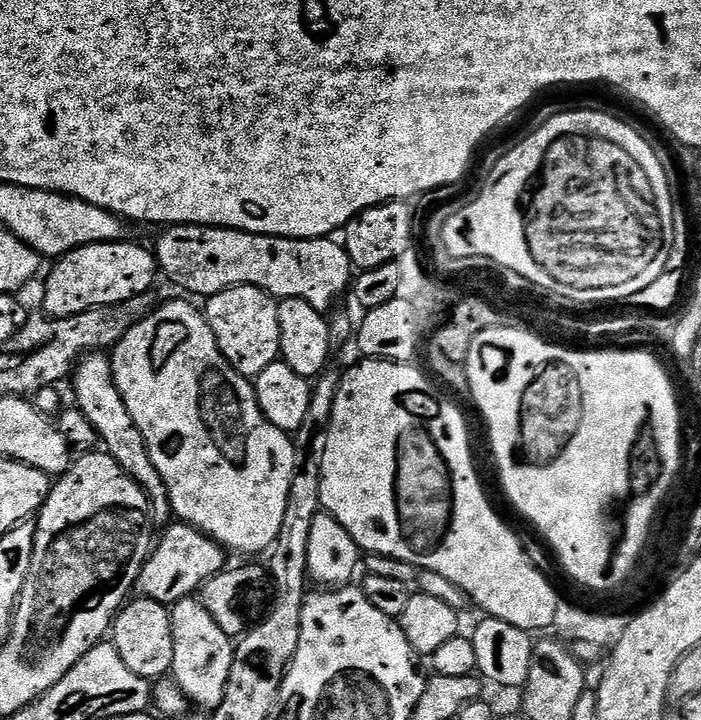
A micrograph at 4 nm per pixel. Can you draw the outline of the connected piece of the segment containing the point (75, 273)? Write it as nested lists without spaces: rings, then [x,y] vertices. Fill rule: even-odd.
[[[113,240],[110,244],[87,244],[75,248],[72,252],[59,257],[44,284],[43,315],[51,316],[54,320],[65,320],[71,316],[82,314],[91,308],[101,308],[111,304],[121,304],[130,298],[138,298],[142,294],[152,292],[156,276],[158,280],[158,265],[156,253],[151,247],[143,248],[140,244],[128,244],[124,240]]]

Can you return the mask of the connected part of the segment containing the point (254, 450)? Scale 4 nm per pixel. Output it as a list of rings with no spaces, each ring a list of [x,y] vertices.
[[[187,299],[172,300],[169,304],[157,307],[142,322],[138,322],[123,338],[111,349],[110,359],[113,369],[132,368],[132,377],[128,384],[132,387],[132,396],[127,397],[130,418],[134,418],[134,426],[142,434],[146,442],[146,450],[150,454],[150,462],[162,474],[164,485],[168,487],[168,502],[172,505],[172,511],[177,521],[191,524],[204,535],[215,540],[217,544],[229,553],[245,552],[252,556],[255,552],[267,553],[272,545],[276,543],[278,534],[282,530],[282,517],[286,515],[286,498],[290,494],[290,482],[296,473],[296,445],[289,433],[278,430],[262,414],[260,404],[256,400],[256,390],[253,381],[246,376],[239,376],[235,370],[228,365],[226,358],[220,352],[218,342],[210,330],[208,320],[199,307],[195,308]]]

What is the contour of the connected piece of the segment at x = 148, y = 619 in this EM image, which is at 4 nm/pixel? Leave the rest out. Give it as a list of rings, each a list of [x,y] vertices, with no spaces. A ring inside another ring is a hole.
[[[132,598],[116,613],[110,629],[111,643],[116,645],[122,662],[146,681],[156,682],[167,677],[174,662],[172,613],[158,601]]]

